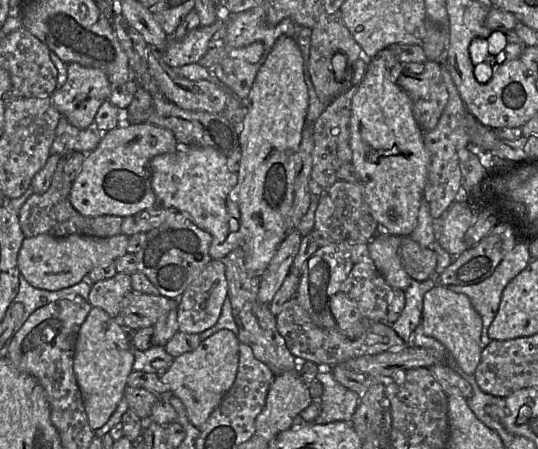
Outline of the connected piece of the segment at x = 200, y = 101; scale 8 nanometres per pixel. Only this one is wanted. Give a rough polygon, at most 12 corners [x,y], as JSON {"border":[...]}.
{"border":[[147,44],[148,70],[182,109],[223,113],[227,92],[190,80]]}

